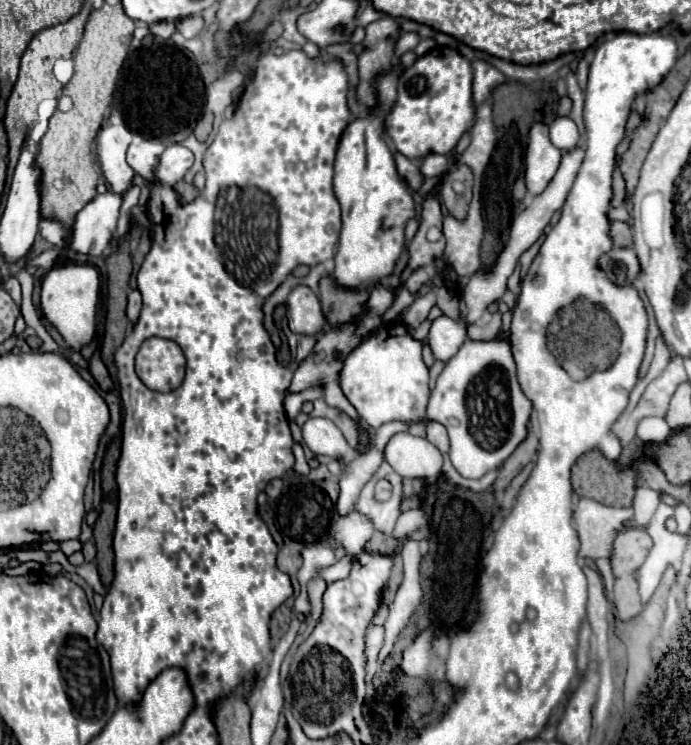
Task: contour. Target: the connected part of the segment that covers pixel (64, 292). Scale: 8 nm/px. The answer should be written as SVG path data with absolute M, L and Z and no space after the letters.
M60 265L46 273L42 281L42 311L48 321L58 329L64 341L80 349L92 341L96 329L96 307L100 295L100 279L98 271L92 265Z

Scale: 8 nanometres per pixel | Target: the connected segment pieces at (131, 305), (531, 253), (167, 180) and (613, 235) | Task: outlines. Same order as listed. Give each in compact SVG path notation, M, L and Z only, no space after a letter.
M132 289L132 291L128 293L128 307L126 307L126 317L128 317L130 325L136 325L138 315L140 315L140 309L142 309L140 291L138 291L138 289Z
M543 234L540 237L540 239L538 239L538 241L530 249L528 249L525 253L523 253L522 256L520 257L519 266L521 268L521 274L520 274L521 281L526 276L532 261L534 260L534 258L538 254L538 251L542 245L542 243L544 242L545 237L546 236Z
M170 145L160 157L160 165L156 167L156 177L164 185L172 185L184 177L184 173L192 167L194 155L184 145Z
M614 221L610 223L610 239L614 247L628 247L632 243L632 231L628 223L624 221Z

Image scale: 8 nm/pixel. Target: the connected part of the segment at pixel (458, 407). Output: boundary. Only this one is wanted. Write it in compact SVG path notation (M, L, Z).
M509 310L502 319L504 341L466 341L446 363L430 395L424 423L438 421L448 429L450 459L462 477L478 479L486 471L498 469L500 463L506 461L526 437L526 423L530 419L532 403L526 395L522 395L516 379L516 363L508 343L508 325L511 321L512 311Z

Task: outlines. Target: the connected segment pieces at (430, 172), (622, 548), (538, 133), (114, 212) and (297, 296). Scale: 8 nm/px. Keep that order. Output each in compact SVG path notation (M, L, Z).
M426 155L420 163L420 171L424 173L424 177L434 177L434 175L440 175L448 169L450 165L450 159L448 157L442 157L442 155Z
M622 529L614 537L614 547L610 555L612 575L614 575L614 593L610 601L616 607L616 619L630 621L642 611L642 601L638 593L636 571L644 563L652 539L646 531Z
M534 123L528 131L528 147L526 147L526 189L532 195L538 195L546 189L550 179L554 177L558 165L560 165L562 153L556 149L548 135L548 125Z
M106 191L104 195L96 195L82 211L78 211L68 249L92 257L104 255L116 231L120 205L122 197L116 193Z
M298 285L288 297L288 307L288 321L292 331L314 335L326 327L322 307L310 287Z

